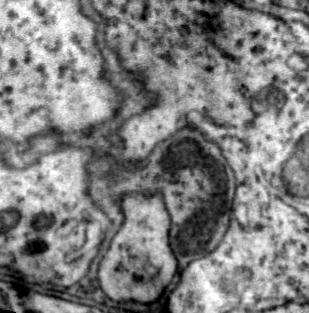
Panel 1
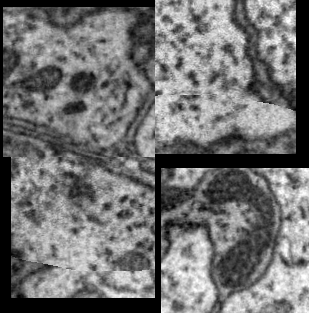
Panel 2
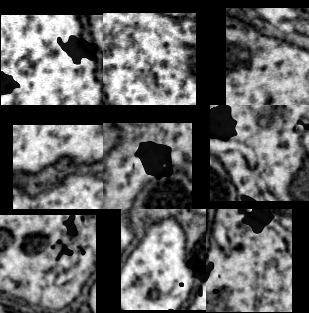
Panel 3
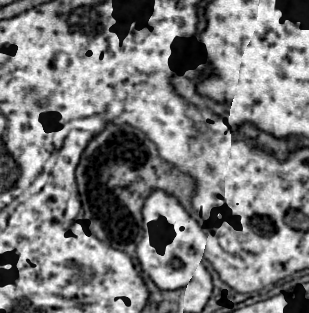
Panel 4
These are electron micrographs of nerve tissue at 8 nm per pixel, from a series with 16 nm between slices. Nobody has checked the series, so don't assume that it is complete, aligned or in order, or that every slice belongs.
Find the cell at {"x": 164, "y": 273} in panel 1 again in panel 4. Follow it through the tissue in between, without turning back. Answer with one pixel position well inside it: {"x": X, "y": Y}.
{"x": 175, "y": 252}

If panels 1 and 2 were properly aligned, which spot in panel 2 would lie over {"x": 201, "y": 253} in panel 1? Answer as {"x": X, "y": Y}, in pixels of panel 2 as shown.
{"x": 242, "y": 284}

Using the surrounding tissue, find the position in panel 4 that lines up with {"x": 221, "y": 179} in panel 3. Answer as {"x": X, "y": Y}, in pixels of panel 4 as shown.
{"x": 89, "y": 157}

